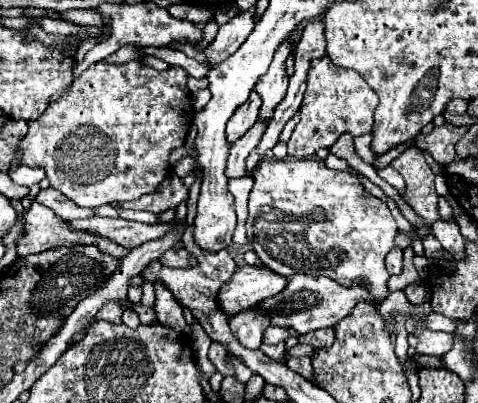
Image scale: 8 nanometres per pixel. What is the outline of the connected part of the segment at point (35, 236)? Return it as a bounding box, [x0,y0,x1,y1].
[16,203,128,259]

